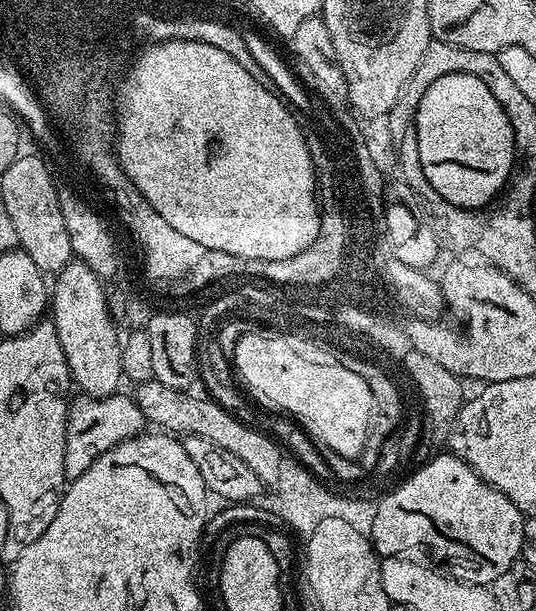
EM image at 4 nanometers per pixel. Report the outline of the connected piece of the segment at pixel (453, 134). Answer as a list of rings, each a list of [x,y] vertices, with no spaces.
[[[450,72],[445,74],[445,78],[437,78],[437,82],[428,86],[415,111],[413,138],[414,136],[415,152],[419,155],[416,156],[417,162],[425,178],[431,183],[433,190],[441,194],[441,198],[445,198],[456,208],[486,209],[486,204],[503,187],[506,189],[512,179],[513,169],[517,164],[513,126],[509,126],[509,118],[505,110],[501,110],[501,102],[493,98],[489,86],[485,86],[481,78],[473,78],[473,74]]]

